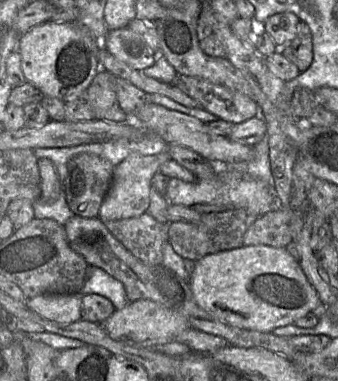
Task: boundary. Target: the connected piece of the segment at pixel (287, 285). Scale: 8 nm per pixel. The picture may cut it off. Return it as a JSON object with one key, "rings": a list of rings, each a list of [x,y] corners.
{"rings":[[[267,245],[242,246],[206,255],[195,262],[189,284],[195,302],[215,319],[230,326],[263,333],[272,333],[276,328],[294,324],[321,303],[317,291],[308,281],[299,262],[286,248]]]}

